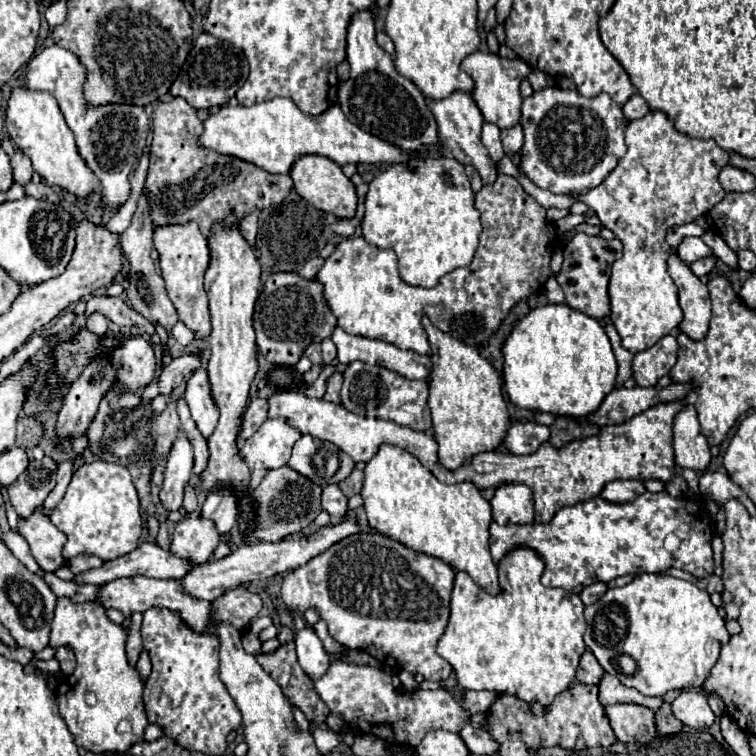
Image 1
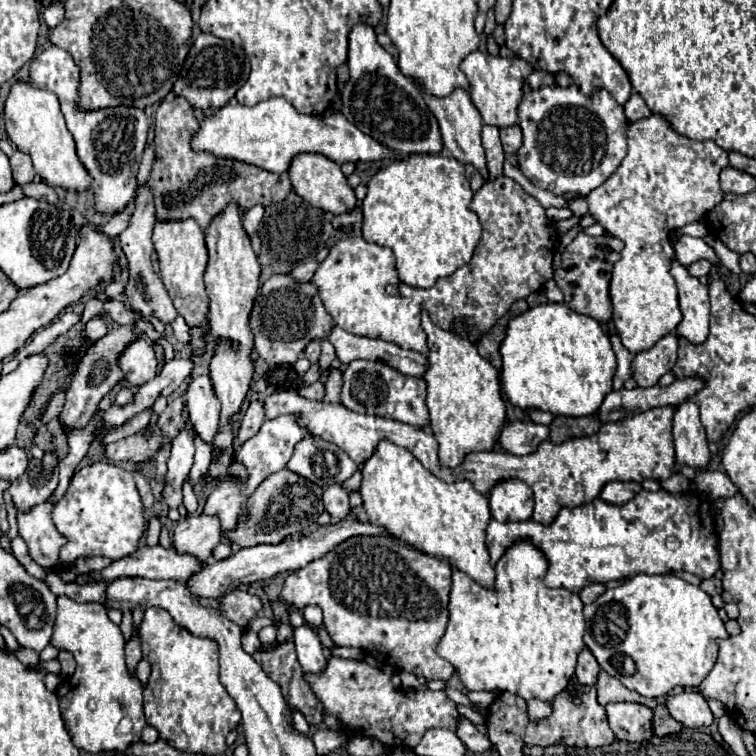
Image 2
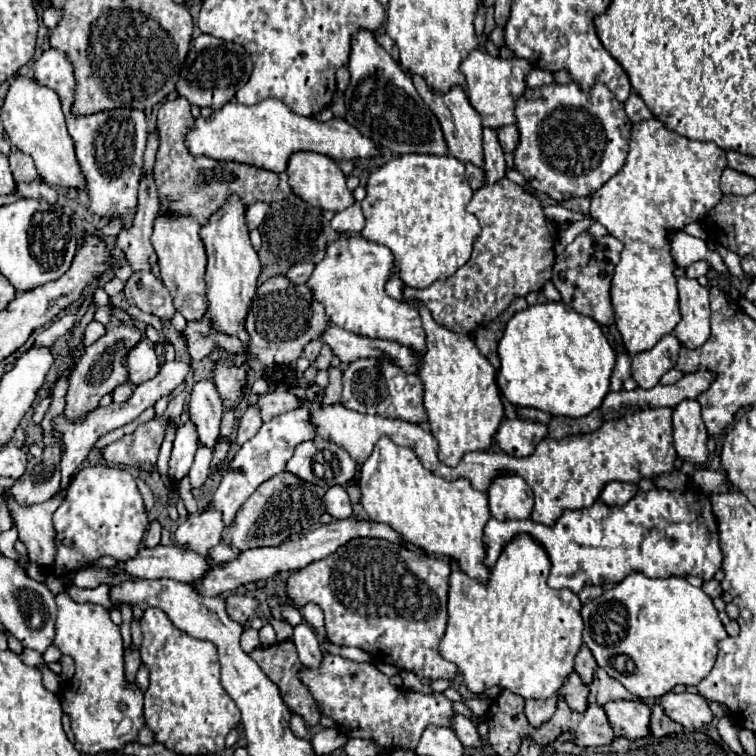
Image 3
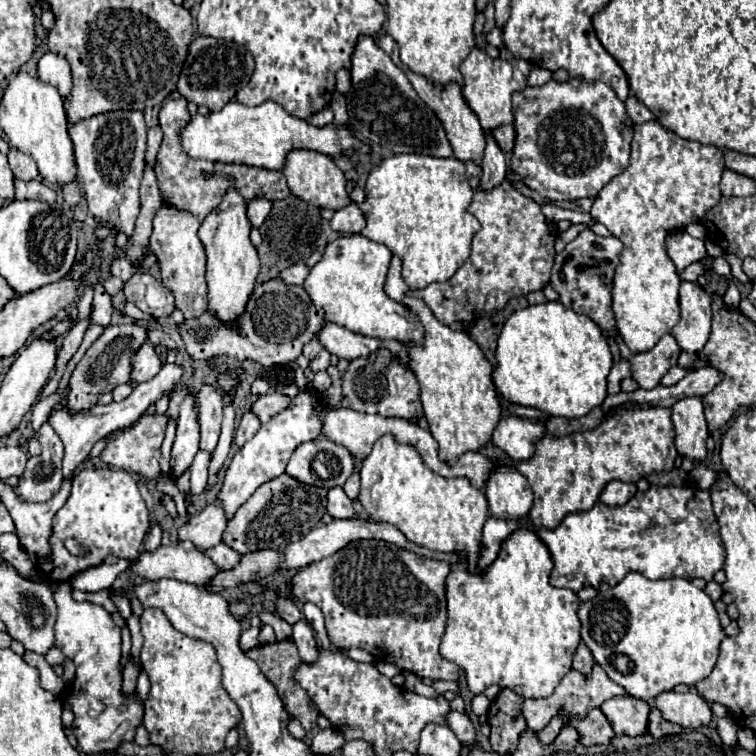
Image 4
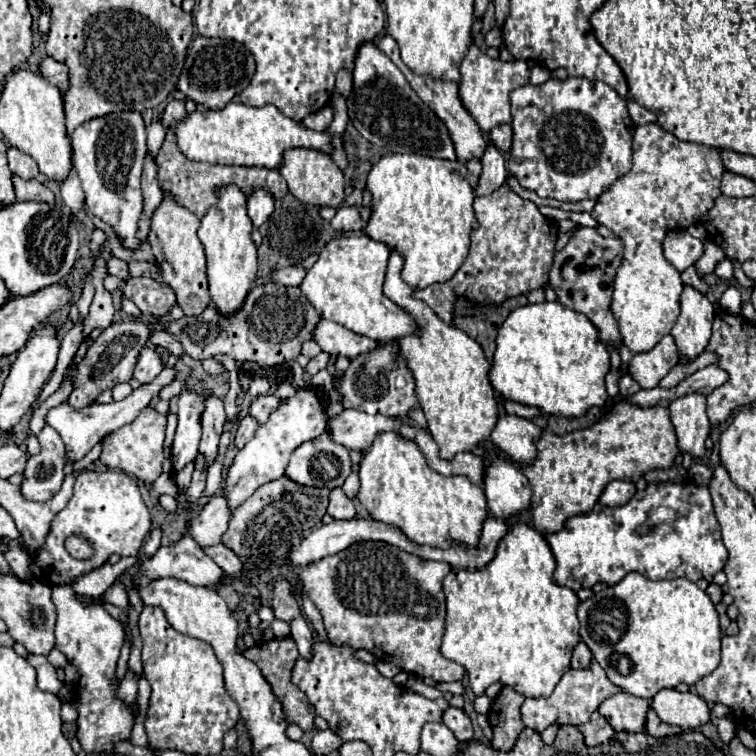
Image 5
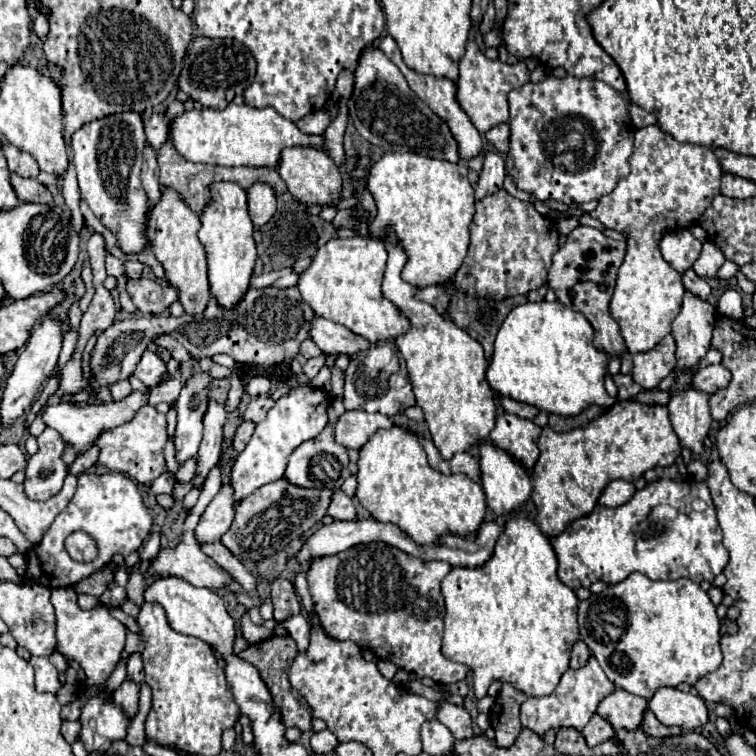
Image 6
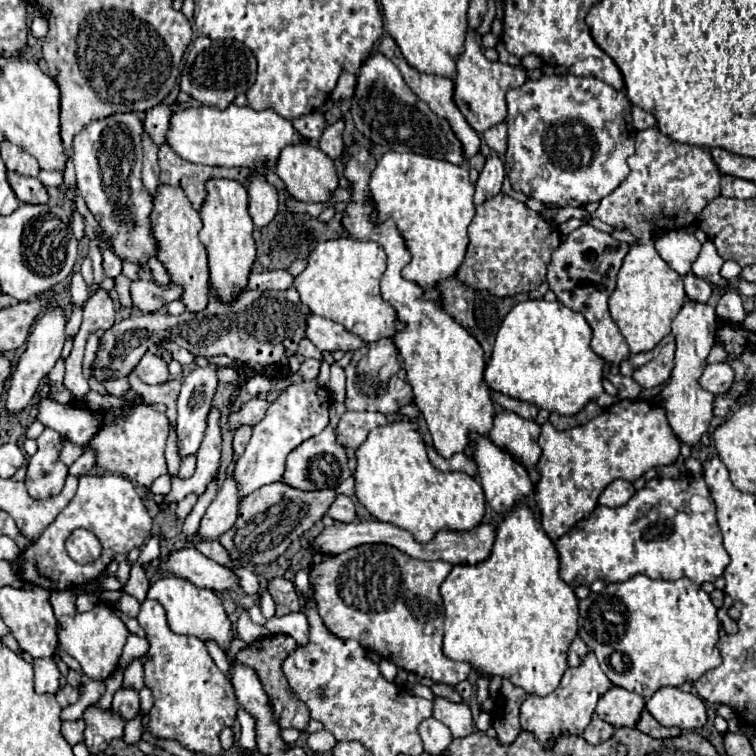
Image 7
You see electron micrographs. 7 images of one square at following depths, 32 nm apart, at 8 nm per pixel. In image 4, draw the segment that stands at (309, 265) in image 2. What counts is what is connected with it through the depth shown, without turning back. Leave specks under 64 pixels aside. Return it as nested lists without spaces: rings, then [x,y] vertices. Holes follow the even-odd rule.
[[[294,264],[294,266],[286,268],[284,272],[280,272],[280,278],[286,284],[304,284],[308,272],[310,272],[310,268],[306,264]]]

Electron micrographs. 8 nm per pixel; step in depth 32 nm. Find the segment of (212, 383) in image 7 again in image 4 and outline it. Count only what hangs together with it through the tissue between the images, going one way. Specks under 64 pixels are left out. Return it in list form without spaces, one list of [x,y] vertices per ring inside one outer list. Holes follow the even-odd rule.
[[[186,396],[182,402],[182,408],[180,408],[176,440],[172,446],[172,460],[170,460],[172,478],[180,478],[190,468],[190,464],[198,452],[198,438],[200,438],[200,426],[196,422],[194,398]]]

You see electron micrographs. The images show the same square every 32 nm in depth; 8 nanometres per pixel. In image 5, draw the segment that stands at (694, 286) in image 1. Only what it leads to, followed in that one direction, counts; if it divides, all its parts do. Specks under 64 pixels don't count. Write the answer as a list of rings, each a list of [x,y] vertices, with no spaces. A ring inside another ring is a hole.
[[[684,286],[680,296],[680,306],[682,312],[676,324],[672,326],[672,336],[678,344],[680,356],[696,360],[704,352],[710,340],[714,306],[702,292],[698,292],[692,286]]]

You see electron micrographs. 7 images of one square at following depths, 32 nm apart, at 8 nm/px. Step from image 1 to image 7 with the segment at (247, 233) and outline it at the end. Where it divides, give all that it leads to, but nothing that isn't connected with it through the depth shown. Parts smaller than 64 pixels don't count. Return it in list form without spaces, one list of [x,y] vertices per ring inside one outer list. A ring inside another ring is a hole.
[[[258,166],[248,186],[248,210],[254,226],[266,226],[278,212],[278,192],[262,176],[264,166]]]

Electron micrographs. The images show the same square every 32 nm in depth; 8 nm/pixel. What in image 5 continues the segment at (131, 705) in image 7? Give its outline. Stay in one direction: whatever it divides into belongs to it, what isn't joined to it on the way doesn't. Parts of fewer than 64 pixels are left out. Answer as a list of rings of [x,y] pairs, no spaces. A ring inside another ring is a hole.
[[[126,670],[120,688],[118,688],[118,698],[126,704],[134,704],[136,702],[136,692],[138,692],[138,676],[132,670]]]

